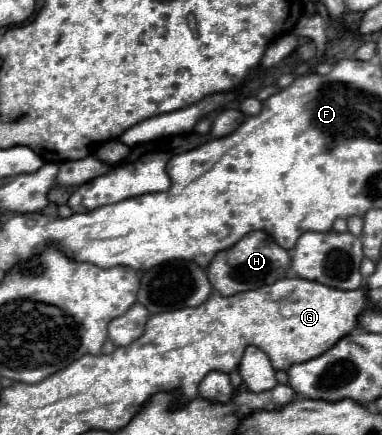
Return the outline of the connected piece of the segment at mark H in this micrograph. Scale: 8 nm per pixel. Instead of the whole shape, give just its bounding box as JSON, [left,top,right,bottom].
[208,231,290,295]

